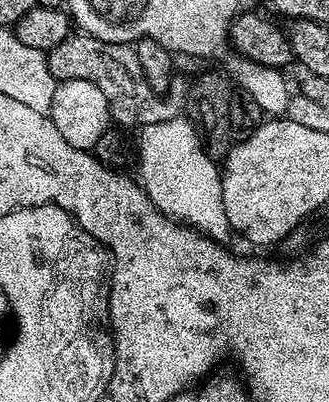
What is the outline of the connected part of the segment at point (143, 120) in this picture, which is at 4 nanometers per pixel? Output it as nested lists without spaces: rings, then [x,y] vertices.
[[[71,33],[55,49],[47,53],[49,68],[57,80],[91,81],[107,97],[109,114],[118,128],[140,129],[159,121],[178,118],[177,111],[186,106],[187,83],[180,77],[170,82],[168,92],[156,91],[147,81],[143,65],[139,65],[136,46],[127,43],[108,43],[84,33]]]

